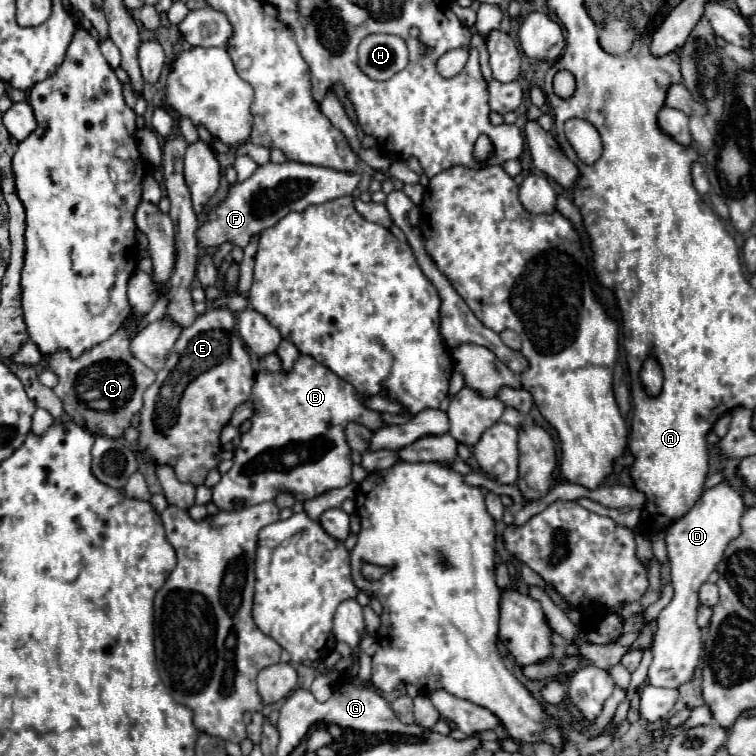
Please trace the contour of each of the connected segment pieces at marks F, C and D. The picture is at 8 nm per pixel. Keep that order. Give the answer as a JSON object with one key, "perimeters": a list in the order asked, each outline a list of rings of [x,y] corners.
{"perimeters":[[[[268,161],[264,165],[258,165],[258,169],[248,179],[230,185],[226,197],[206,213],[202,225],[196,229],[198,247],[218,249],[222,243],[228,241],[244,249],[254,235],[260,235],[264,229],[274,227],[290,211],[304,211],[308,205],[352,195],[358,181],[358,173],[342,173],[296,161]]],[[[118,329],[108,341],[84,351],[80,357],[70,357],[68,351],[42,357],[42,367],[52,369],[60,377],[54,393],[62,399],[66,415],[84,423],[92,435],[122,437],[124,429],[130,427],[130,419],[142,409],[142,393],[156,379],[152,369],[132,357],[130,333],[132,329]]],[[[722,481],[716,487],[704,491],[702,497],[694,503],[694,507],[682,519],[668,527],[666,549],[672,569],[674,597],[656,619],[658,631],[652,643],[652,665],[648,669],[650,685],[680,687],[692,677],[702,651],[702,631],[696,625],[696,611],[700,607],[698,589],[702,583],[708,581],[708,575],[716,569],[718,561],[722,559],[722,551],[726,549],[726,543],[730,543],[730,539],[734,539],[734,535],[740,533],[742,513],[744,499],[740,487]]]]}

